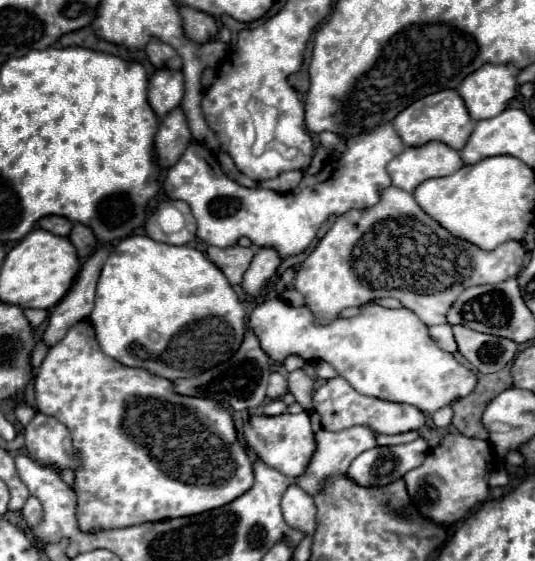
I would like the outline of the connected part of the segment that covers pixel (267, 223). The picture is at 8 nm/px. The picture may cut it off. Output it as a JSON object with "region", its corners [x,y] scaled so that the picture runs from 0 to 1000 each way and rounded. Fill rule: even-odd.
{"region":[[[723,221],[723,228],[708,228],[708,235],[686,235],[686,242],[664,242],[664,246],[649,250],[649,267],[634,282],[611,285],[596,310],[566,314],[563,328],[529,349],[514,339],[454,335],[450,328],[417,314],[413,296],[394,267],[379,264],[372,253],[357,253],[350,260],[346,275],[335,282],[335,289],[312,303],[312,314],[305,321],[305,339],[316,353],[335,353],[353,364],[353,371],[368,392],[368,424],[376,424],[383,435],[406,439],[406,442],[432,442],[443,435],[447,424],[462,421],[473,435],[480,435],[488,442],[510,442],[510,446],[518,446],[521,460],[536,460],[548,453],[563,453],[589,424],[596,403],[619,381],[641,381],[660,371],[701,367],[712,357],[716,339],[731,332],[731,317],[723,314],[720,296],[738,278],[746,278],[753,267],[757,267],[757,257],[746,250],[746,242],[731,221]]]}

